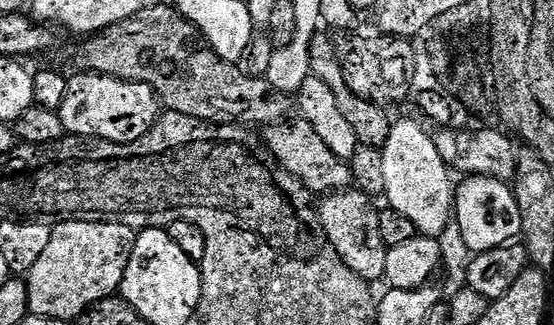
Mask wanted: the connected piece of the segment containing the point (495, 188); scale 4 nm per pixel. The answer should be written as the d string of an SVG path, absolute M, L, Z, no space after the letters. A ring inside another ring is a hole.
M484 175L466 176L461 181L456 186L452 214L456 226L458 222L463 244L470 249L469 253L483 254L492 248L513 243L522 232L520 208L513 189L505 181Z

